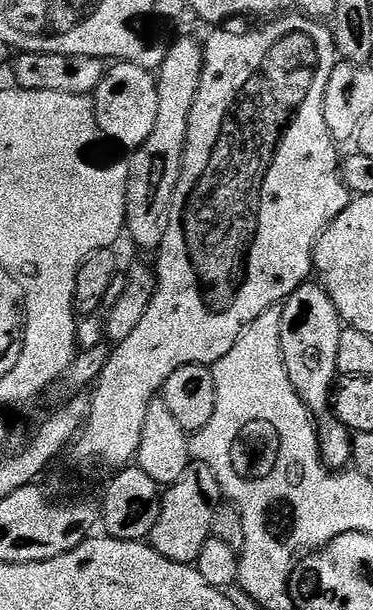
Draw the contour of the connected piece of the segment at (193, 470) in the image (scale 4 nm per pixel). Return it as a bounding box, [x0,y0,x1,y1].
[147,460,222,565]

